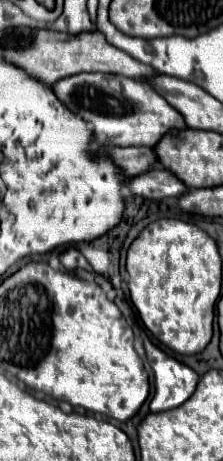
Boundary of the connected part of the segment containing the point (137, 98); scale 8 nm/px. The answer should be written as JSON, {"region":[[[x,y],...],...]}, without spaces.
{"region":[[[80,73],[54,83],[54,91],[70,111],[84,117],[86,123],[92,123],[96,141],[106,149],[130,145],[156,147],[170,129],[188,129],[180,111],[174,109],[160,93],[156,93],[150,83],[140,79],[108,73]]]}

